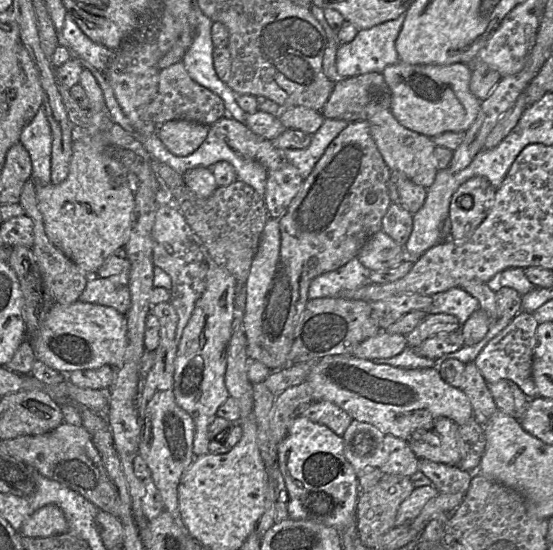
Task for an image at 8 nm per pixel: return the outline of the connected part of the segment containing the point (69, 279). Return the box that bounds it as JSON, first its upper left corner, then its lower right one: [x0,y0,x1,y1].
[19,178,88,305]

